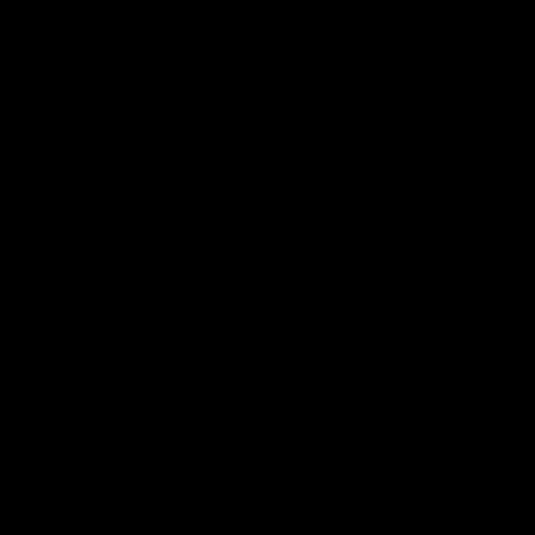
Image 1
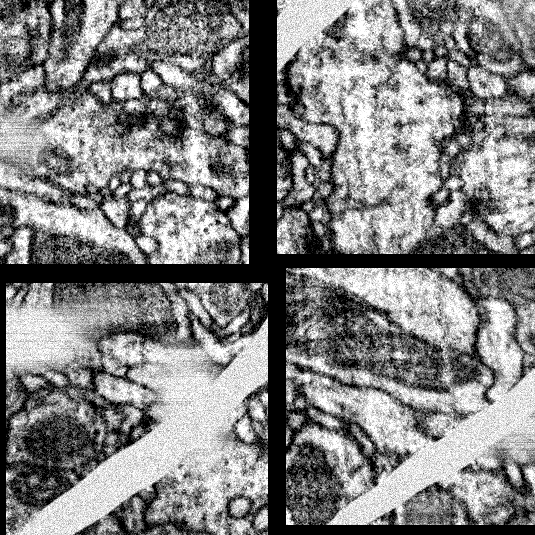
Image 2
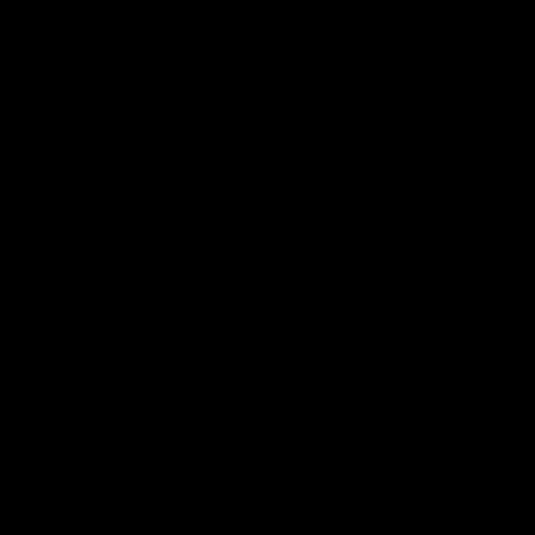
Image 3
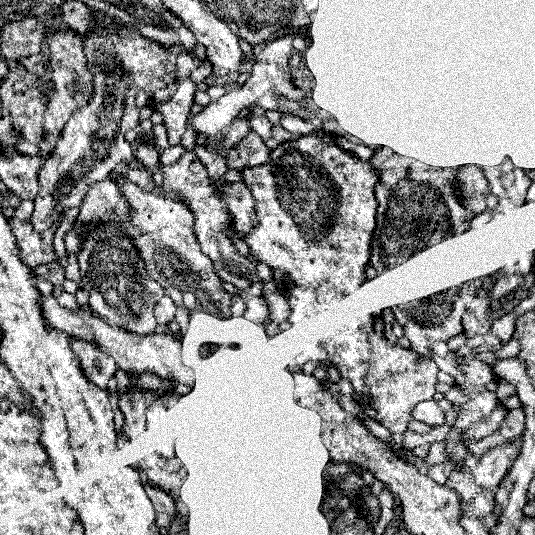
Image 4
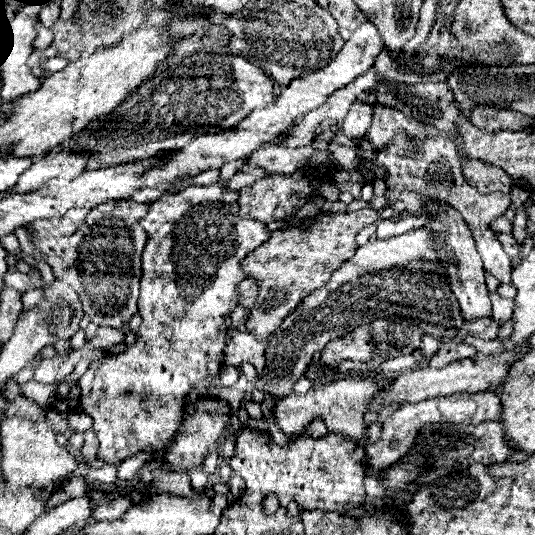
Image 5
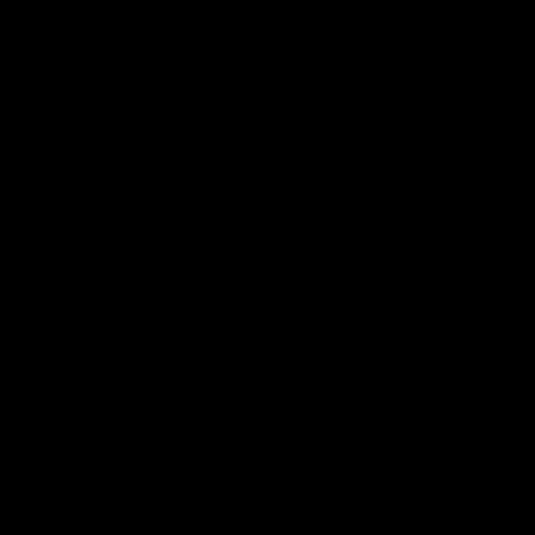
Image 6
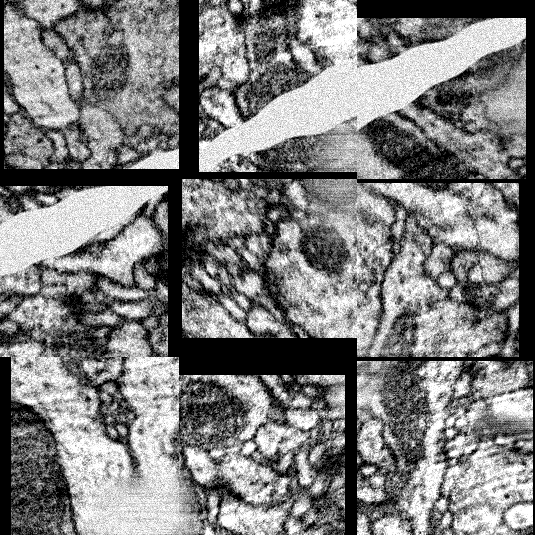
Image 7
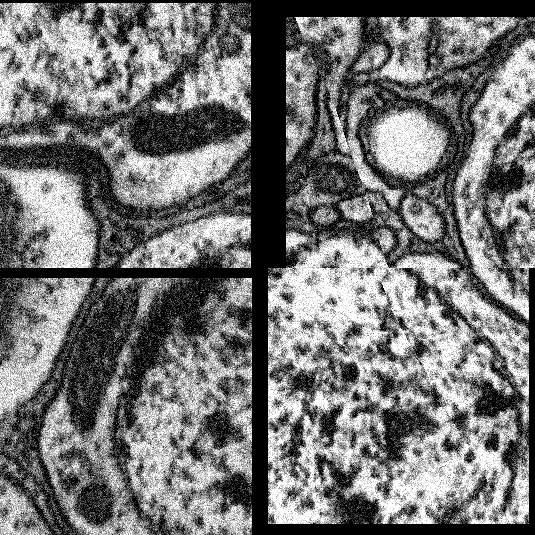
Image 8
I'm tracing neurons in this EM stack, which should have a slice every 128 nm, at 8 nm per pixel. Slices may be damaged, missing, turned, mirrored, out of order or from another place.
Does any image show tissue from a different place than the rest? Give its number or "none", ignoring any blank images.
8

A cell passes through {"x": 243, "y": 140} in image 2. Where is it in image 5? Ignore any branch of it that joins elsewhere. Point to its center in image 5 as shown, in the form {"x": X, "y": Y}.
{"x": 275, "y": 159}

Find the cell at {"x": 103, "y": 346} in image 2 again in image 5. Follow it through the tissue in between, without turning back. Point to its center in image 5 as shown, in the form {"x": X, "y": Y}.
{"x": 359, "y": 345}

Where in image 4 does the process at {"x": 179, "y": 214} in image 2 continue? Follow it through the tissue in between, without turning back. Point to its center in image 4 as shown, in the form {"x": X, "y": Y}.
{"x": 187, "y": 176}

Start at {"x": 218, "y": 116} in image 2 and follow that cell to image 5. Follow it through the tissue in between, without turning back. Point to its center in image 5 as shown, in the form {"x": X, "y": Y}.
{"x": 464, "y": 23}

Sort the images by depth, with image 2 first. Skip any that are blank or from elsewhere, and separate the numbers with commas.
2, 5, 4, 7

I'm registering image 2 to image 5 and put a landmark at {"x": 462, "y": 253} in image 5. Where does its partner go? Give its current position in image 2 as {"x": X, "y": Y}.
{"x": 19, "y": 235}

